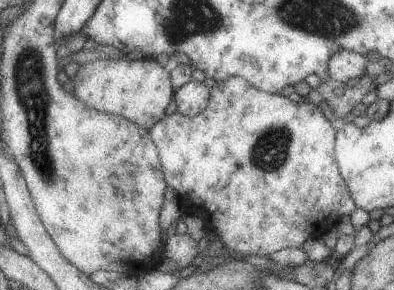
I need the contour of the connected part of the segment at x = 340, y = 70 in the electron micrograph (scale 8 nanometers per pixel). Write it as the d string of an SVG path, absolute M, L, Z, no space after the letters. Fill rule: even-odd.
M339 50L330 55L327 67L330 78L341 83L366 74L368 59L352 52L351 50Z

